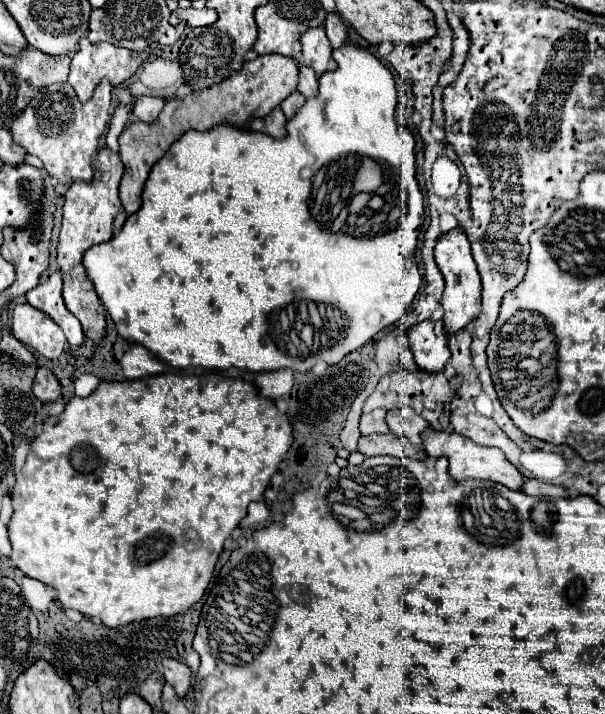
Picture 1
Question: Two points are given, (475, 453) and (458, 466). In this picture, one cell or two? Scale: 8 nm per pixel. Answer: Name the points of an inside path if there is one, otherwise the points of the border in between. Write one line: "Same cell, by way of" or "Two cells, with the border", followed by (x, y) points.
Same cell, by way of (459, 459)

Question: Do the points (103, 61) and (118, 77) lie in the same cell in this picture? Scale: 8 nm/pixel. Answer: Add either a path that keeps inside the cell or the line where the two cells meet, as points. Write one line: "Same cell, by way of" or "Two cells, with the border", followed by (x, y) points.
Same cell, by way of (110, 70)

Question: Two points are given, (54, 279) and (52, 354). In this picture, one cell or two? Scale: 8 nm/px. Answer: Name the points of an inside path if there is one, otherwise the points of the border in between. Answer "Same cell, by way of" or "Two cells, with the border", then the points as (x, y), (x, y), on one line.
Two cells, with the border (24, 299), (31, 306), (48, 314), (53, 319), (53, 322), (60, 326), (60, 329), (65, 333), (67, 345)

